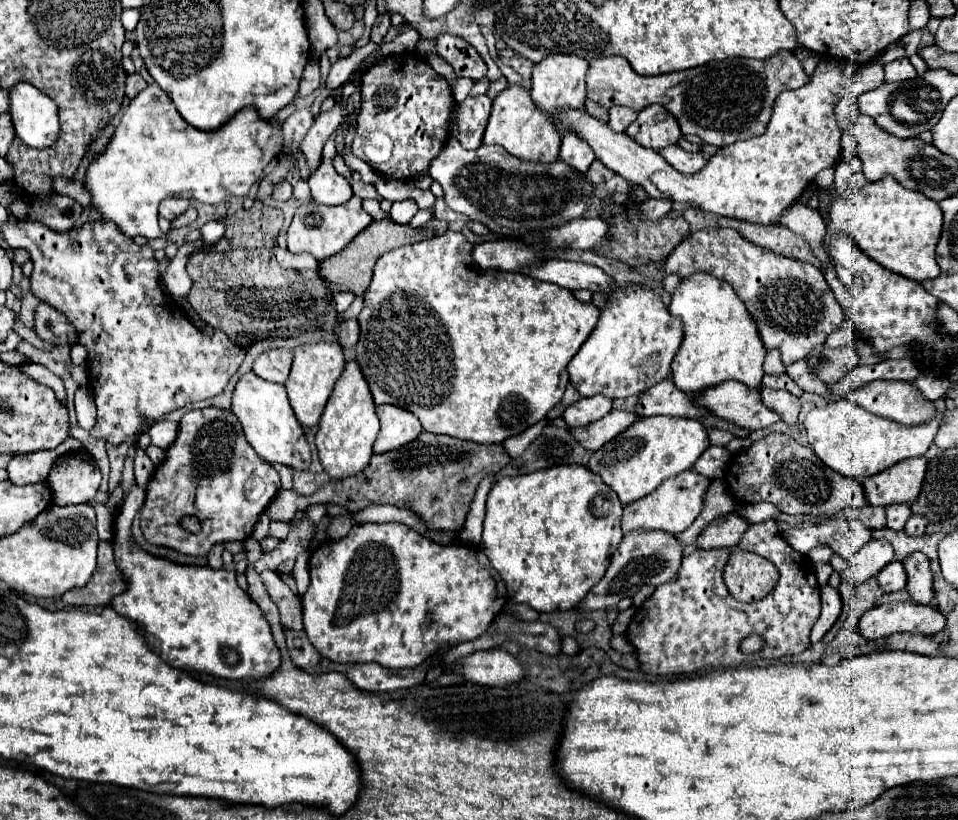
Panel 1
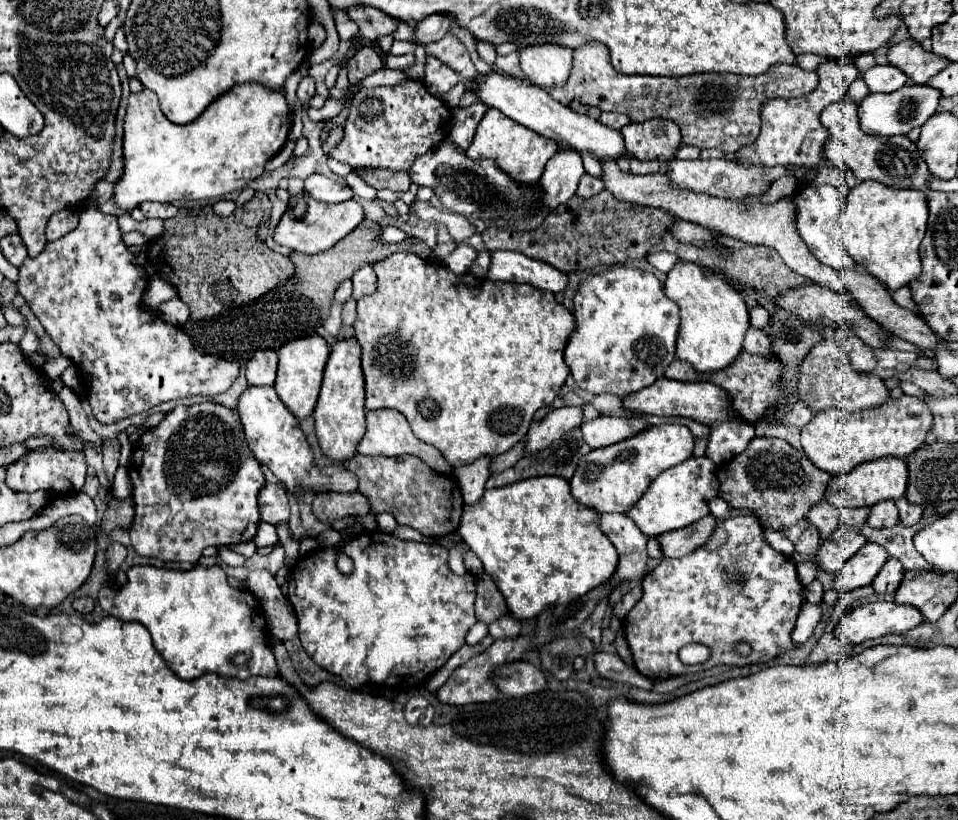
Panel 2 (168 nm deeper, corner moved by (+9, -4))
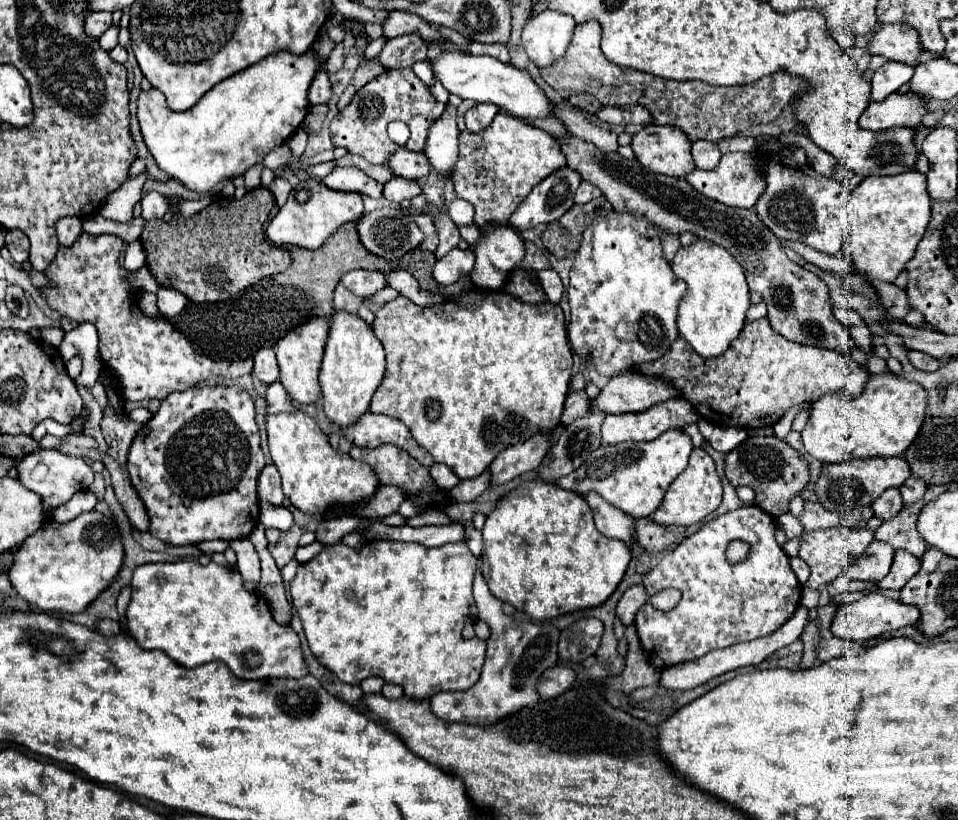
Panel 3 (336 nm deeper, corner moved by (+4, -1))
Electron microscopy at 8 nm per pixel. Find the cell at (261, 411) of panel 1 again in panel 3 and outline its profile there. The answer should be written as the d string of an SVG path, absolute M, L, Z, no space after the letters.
M276 381L276 383L272 383L272 385L268 387L268 391L266 391L266 401L270 403L270 409L268 409L268 427L266 427L268 445L270 445L270 455L272 455L274 465L276 465L278 471L280 471L280 477L282 477L282 491L284 491L284 495L290 499L290 503L292 503L296 509L300 509L302 513L318 515L318 513L326 513L326 511L332 509L332 507L358 505L360 501L366 501L366 499L370 499L370 497L376 493L376 489L380 487L380 481L378 481L374 469L372 469L368 463L356 461L356 459L352 459L348 453L342 453L340 449L334 449L334 447L328 443L328 437L326 437L326 435L322 433L322 429L316 425L316 421L290 405L288 393L286 393L286 389L282 387L280 381Z

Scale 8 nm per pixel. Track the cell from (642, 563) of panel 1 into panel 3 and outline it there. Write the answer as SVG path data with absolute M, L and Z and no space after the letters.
M588 491L582 497L590 505L596 529L602 535L612 537L612 539L620 539L624 543L634 543L634 537L632 537L632 523L634 523L634 519L632 517L622 515L622 511L618 511L610 503L606 503L596 491Z

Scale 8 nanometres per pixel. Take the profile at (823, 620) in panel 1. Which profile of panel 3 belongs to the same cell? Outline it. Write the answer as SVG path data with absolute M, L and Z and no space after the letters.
M798 605L798 611L794 611L794 615L790 617L790 621L786 621L778 631L774 631L774 635L766 635L762 639L754 639L750 643L738 643L734 647L728 647L728 649L722 649L722 651L710 651L710 655L704 655L702 659L696 659L696 661L690 661L690 663L678 663L674 667L666 667L662 671L662 679L660 679L660 685L666 687L666 689L694 689L726 671L734 671L738 667L746 667L746 665L758 665L762 663L770 653L790 645L792 641L796 641L804 627L806 627L806 621L808 621L808 611L806 607Z

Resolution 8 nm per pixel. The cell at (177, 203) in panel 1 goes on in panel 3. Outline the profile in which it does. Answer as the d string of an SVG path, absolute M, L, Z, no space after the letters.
M150 191L142 197L142 217L144 219L162 219L168 211L168 199L158 191Z

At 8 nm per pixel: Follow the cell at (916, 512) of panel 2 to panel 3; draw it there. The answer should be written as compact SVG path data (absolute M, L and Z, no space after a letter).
M910 475L906 479L906 483L900 487L900 495L902 495L904 503L914 503L916 499L922 499L924 491L926 491L926 483L924 483L924 479L918 479L916 475Z

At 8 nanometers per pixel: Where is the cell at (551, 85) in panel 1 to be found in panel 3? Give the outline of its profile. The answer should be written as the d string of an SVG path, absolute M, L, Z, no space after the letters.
M540 11L530 17L522 29L522 43L530 59L538 65L550 65L560 59L570 43L576 21L560 11Z

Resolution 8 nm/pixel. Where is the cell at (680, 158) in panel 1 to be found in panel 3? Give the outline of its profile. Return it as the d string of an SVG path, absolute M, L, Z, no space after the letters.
M726 153L714 171L694 169L694 173L686 175L686 181L708 199L714 199L728 207L740 207L740 209L752 209L764 187L760 161L754 153Z

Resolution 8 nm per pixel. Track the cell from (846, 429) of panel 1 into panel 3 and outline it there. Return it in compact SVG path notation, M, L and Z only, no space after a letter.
M886 371L880 375L870 375L858 397L848 397L844 391L836 391L836 393L816 399L810 409L806 429L802 431L802 443L804 443L806 453L816 457L822 463L850 461L856 457L862 457L862 459L900 457L900 455L904 455L906 447L918 435L918 431L922 427L922 419L924 419L924 409L926 409L926 391L922 391L922 387L918 383L898 377L892 371Z

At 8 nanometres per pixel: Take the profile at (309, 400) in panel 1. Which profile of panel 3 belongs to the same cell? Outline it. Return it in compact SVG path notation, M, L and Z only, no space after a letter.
M312 317L310 321L292 329L274 347L278 365L280 365L280 383L284 385L288 395L298 403L314 403L322 397L320 383L318 383L318 371L320 371L320 361L324 355L326 337L328 337L328 319Z

